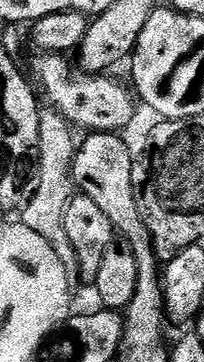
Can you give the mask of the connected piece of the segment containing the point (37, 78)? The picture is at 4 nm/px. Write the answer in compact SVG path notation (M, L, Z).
M36 53L33 56L31 82L38 88L43 102L56 109L73 128L85 127L88 133L120 133L123 127L131 125L137 104L127 86L124 88L118 80L108 79L112 77L104 73L81 73L68 64L68 55Z

